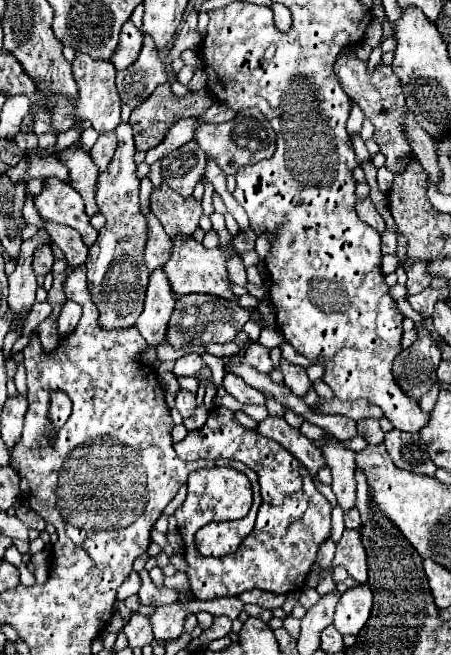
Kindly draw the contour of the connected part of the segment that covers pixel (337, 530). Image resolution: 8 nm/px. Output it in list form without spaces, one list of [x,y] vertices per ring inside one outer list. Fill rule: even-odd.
[[[337,505],[332,510],[332,517],[331,517],[331,539],[337,543],[345,530],[344,519],[343,519],[343,510],[342,508]]]

